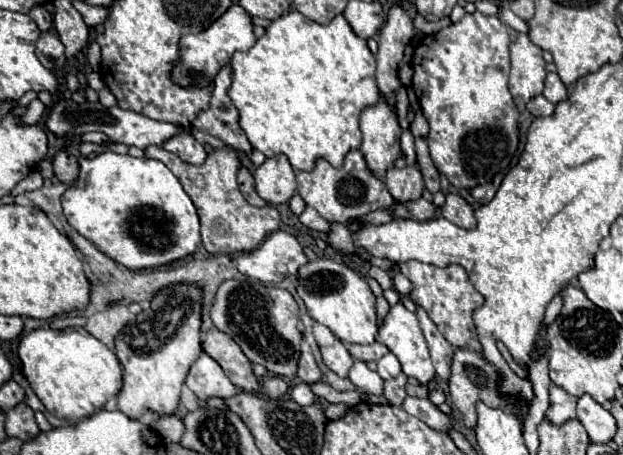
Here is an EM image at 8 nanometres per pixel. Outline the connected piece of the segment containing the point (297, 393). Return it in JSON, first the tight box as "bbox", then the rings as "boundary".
{"bbox":[290,382,316,406],"boundary":[[[304,382],[296,384],[296,386],[290,390],[290,398],[292,398],[296,404],[300,404],[300,406],[314,404],[314,400],[316,400],[316,396],[314,396],[312,390],[310,390],[310,386],[304,384]]]}

